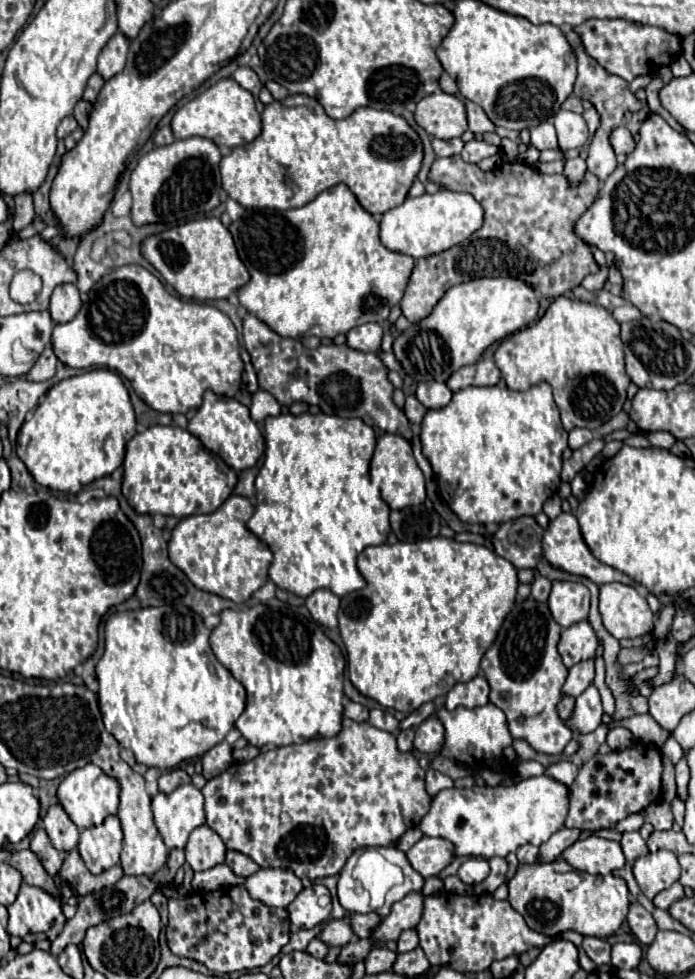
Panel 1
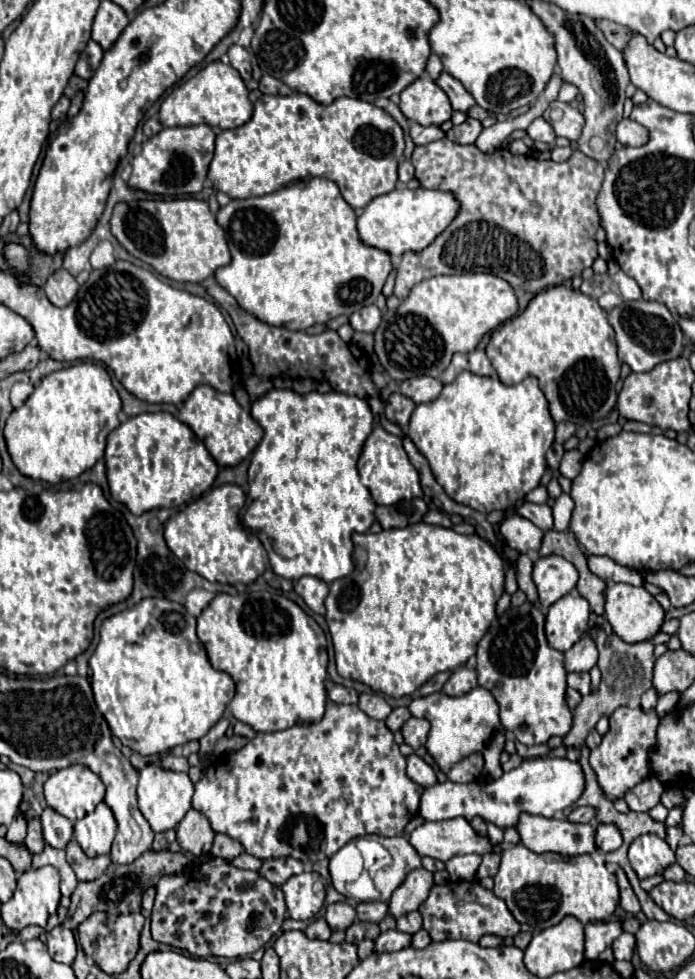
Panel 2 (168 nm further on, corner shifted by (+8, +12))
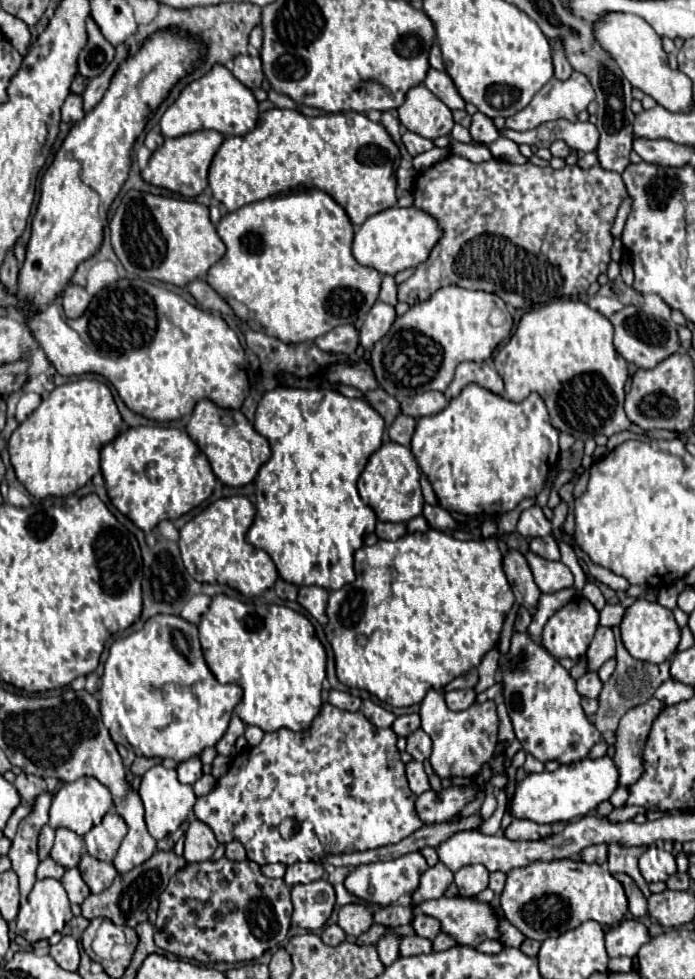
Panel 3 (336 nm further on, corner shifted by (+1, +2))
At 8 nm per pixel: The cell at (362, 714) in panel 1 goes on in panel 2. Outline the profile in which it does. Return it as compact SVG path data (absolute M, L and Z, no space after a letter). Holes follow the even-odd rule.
M332 685L328 689L328 697L334 703L358 703L358 693L354 689L344 687L344 685Z

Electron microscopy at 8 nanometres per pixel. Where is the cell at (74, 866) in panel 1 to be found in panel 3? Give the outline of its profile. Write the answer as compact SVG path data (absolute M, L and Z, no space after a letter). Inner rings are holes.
M89 853L81 855L79 873L83 875L83 881L89 885L91 893L105 891L117 877L117 869L113 863L103 863L103 861L91 857Z

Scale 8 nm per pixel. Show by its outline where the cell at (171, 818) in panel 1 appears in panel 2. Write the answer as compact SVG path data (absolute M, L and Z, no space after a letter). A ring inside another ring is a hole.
M146 765L140 769L140 779L138 779L138 809L142 811L144 819L150 823L154 833L162 833L168 829L174 829L180 819L186 815L190 809L194 785L188 777L188 773L176 773L158 765Z

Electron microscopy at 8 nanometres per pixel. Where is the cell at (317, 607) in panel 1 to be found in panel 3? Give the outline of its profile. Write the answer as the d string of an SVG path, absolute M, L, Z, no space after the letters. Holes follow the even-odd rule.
M301 587L299 589L299 597L297 601L321 623L327 623L327 615L325 615L325 607L327 607L327 589L323 587Z

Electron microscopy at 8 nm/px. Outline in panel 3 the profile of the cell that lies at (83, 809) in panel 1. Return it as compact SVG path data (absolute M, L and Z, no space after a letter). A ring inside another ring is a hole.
M81 777L73 783L65 783L53 797L51 803L51 811L49 811L49 825L53 829L57 827L67 827L71 831L75 831L77 835L85 835L91 827L99 825L103 815L109 813L113 807L113 799L111 793L105 785L101 785L95 777Z

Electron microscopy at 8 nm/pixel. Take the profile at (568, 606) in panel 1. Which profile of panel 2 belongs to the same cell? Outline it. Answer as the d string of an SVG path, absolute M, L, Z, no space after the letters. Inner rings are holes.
M548 555L534 561L532 579L538 587L540 605L548 609L554 601L568 595L578 581L576 567L560 555Z

